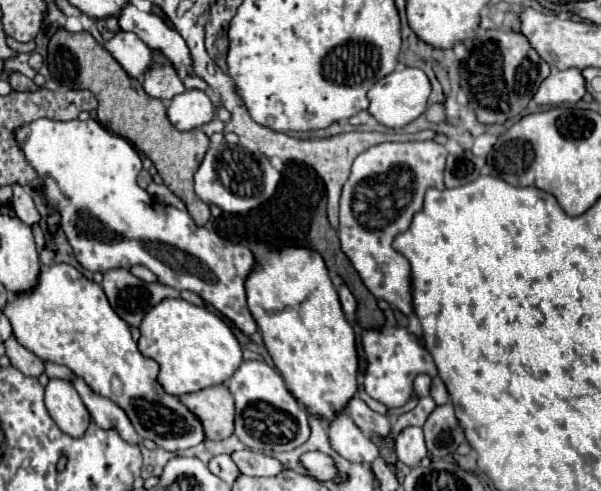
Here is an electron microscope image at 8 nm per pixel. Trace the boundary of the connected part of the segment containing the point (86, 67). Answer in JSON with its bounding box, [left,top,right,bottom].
[47,29,211,225]

